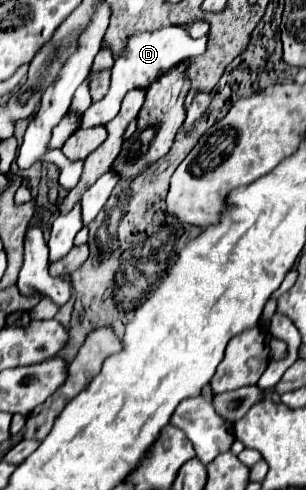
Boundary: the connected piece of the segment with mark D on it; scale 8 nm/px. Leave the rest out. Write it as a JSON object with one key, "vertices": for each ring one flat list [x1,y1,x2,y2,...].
{"vertices":[[178,26,164,27,157,31,151,31,151,33,145,31,145,33,131,35,125,51,119,57,115,57,115,65,113,65,113,73,111,73,111,87,109,87,107,95,99,103,93,103,83,113,83,127,95,127,95,125,109,123,119,113,119,105,131,89,149,87,159,75,167,72,171,67,175,67,183,59,195,57,205,52,207,42,208,35,199,39,191,39]]}

